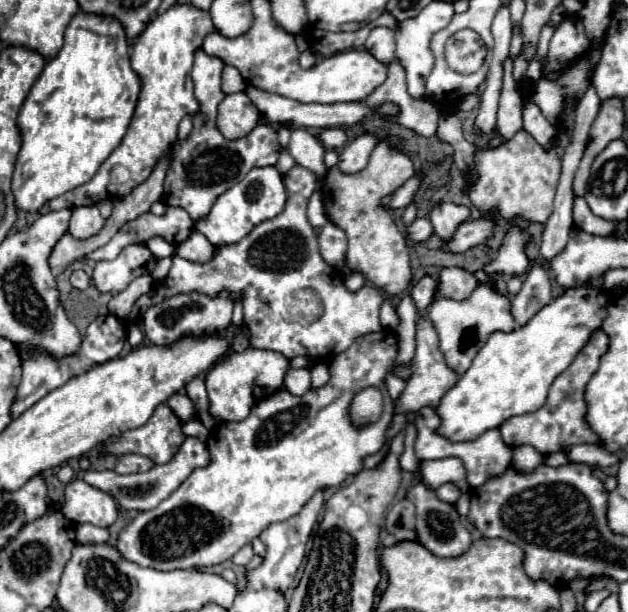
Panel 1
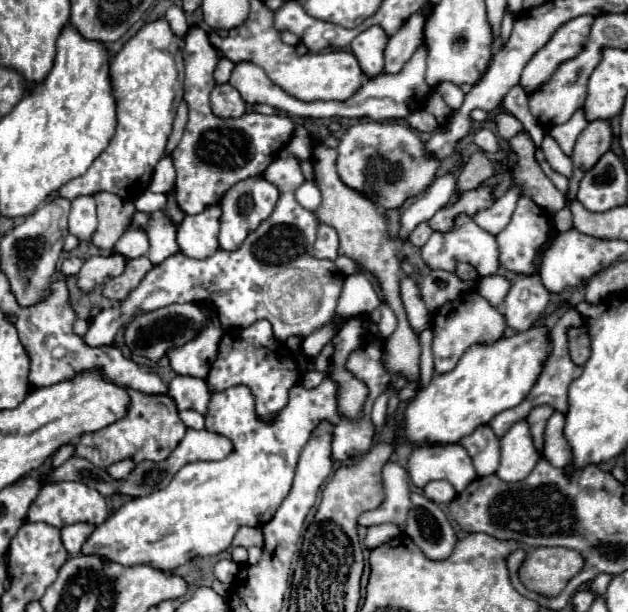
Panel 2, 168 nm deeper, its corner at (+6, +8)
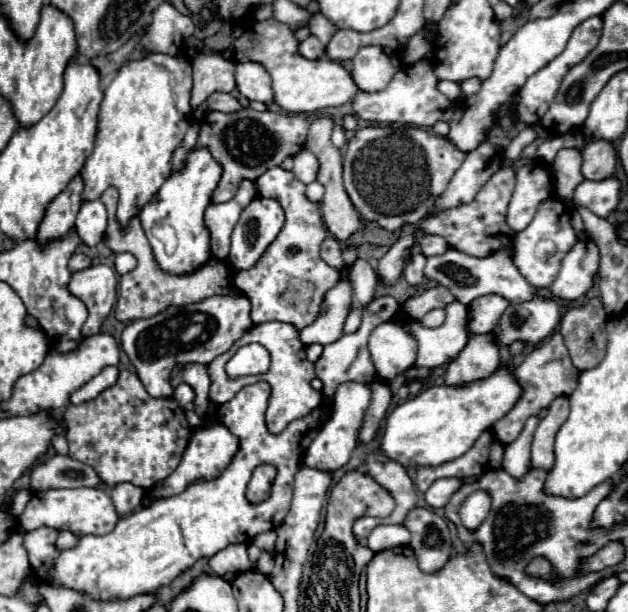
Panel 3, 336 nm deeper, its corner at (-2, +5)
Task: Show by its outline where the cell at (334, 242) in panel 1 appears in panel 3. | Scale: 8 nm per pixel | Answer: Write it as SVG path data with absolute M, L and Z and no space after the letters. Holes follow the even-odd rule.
M328 236L324 242L322 242L322 250L320 250L320 256L322 260L336 268L336 270L342 270L344 268L344 260L342 260L342 248L340 248L340 242L334 238L334 236Z

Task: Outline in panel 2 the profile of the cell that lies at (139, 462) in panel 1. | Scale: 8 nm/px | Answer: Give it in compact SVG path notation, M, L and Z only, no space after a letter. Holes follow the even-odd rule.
M122 459L122 461L118 461L118 463L112 463L110 467L108 467L108 473L114 477L114 479L124 479L132 469L134 469L134 461L132 459Z

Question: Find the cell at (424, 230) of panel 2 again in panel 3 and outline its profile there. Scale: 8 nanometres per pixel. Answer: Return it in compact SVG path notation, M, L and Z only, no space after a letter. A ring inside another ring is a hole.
M422 236L420 240L420 250L424 256L434 256L434 254L444 254L450 246L442 236Z

